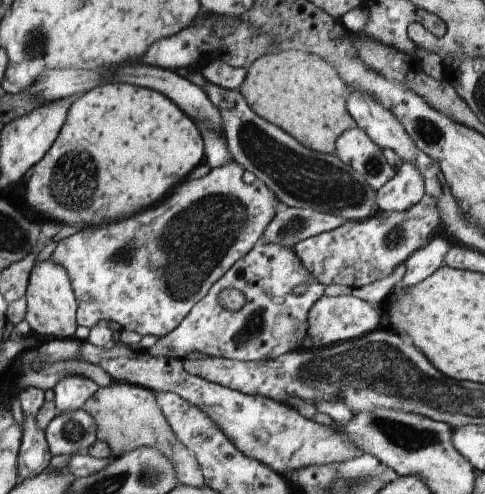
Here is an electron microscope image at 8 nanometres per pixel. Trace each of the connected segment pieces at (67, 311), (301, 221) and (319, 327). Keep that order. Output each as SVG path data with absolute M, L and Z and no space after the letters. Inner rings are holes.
M52 259L35 263L29 274L27 291L25 292L27 311L24 320L28 322L32 334L45 342L52 339L67 339L74 337L78 328L77 310L80 303L73 290L72 279L65 267Z
M288 207L273 216L261 236L261 242L293 249L298 242L334 230L346 222L343 216L310 207Z
M354 295L325 296L314 306L309 316L309 337L311 346L325 347L328 344L341 343L342 340L357 339L376 328L379 328L380 314L368 301L355 297Z

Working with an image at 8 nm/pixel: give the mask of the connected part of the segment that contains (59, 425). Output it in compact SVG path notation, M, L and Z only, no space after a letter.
M83 408L74 412L58 412L45 428L52 455L88 451L97 442L97 423Z

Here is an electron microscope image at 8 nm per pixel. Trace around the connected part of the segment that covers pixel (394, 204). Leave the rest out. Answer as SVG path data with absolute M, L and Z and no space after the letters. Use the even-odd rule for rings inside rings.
M403 161L396 171L396 176L376 191L375 201L381 214L407 211L426 194L425 178L414 163Z

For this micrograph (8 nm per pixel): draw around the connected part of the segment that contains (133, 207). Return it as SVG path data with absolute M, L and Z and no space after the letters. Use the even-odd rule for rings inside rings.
M108 82L90 89L69 106L58 138L33 166L34 172L27 182L26 200L38 215L37 220L82 228L122 220L156 204L180 184L184 174L200 162L204 154L202 148L202 136L193 119L173 99L148 87Z

